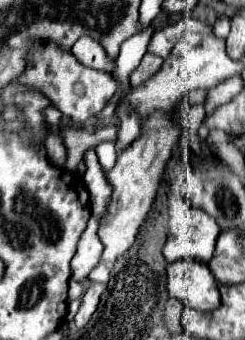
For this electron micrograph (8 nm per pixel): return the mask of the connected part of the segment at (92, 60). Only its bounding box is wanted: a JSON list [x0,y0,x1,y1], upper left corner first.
[70,36,116,74]

